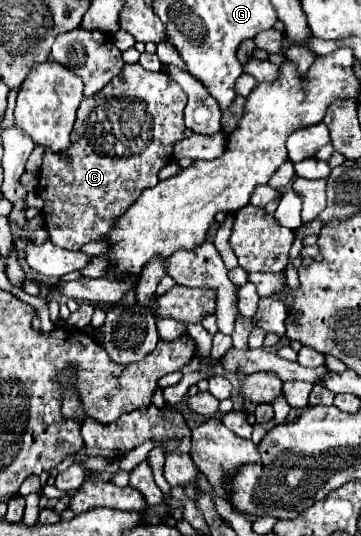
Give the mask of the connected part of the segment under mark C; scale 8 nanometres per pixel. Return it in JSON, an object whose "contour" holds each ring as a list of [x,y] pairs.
{"contour":[[[139,63],[123,65],[121,73],[113,77],[105,89],[93,97],[85,97],[77,109],[77,119],[71,133],[71,147],[65,153],[53,153],[45,149],[43,165],[39,171],[37,195],[43,199],[43,219],[53,245],[79,251],[81,245],[89,241],[99,241],[113,227],[113,221],[129,209],[129,205],[141,195],[143,189],[159,183],[157,171],[165,167],[173,157],[173,145],[185,135],[183,109],[187,105],[187,95],[183,89],[171,81],[163,71],[145,71]]]}

